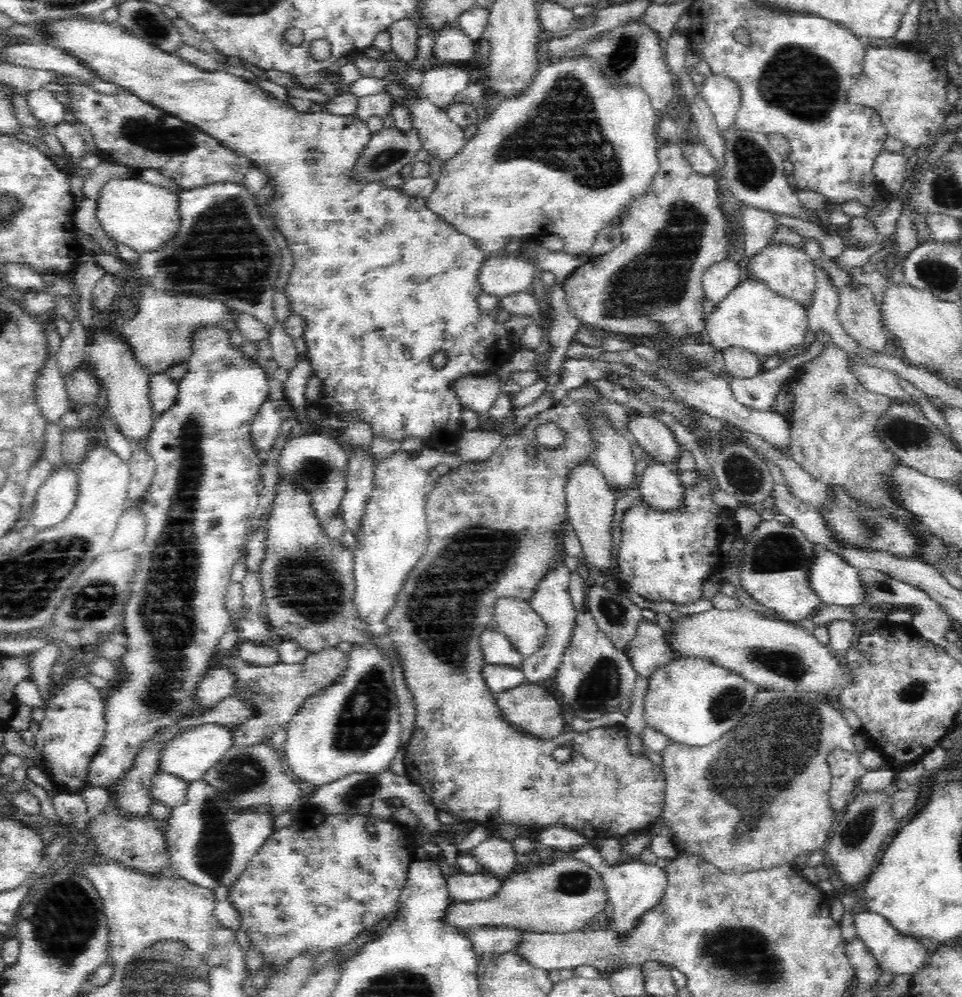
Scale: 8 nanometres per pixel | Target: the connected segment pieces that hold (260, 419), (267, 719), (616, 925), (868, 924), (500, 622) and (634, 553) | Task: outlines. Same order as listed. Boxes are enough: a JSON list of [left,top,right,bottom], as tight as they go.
[[250,395,284,455],[216,646,347,746],[572,842,668,934],[853,911,931,979],[493,599,546,659],[618,478,742,606]]

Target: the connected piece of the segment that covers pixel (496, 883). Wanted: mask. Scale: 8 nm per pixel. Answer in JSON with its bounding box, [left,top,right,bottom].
[447,871,503,903]

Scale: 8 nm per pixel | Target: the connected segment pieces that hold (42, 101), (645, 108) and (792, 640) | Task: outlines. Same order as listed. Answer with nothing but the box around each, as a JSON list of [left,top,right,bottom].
[[28,90,69,128],[426,53,662,256],[668,607,856,695]]

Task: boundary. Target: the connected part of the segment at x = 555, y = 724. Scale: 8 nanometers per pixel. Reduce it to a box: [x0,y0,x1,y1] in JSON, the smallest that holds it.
[497,682,566,738]

